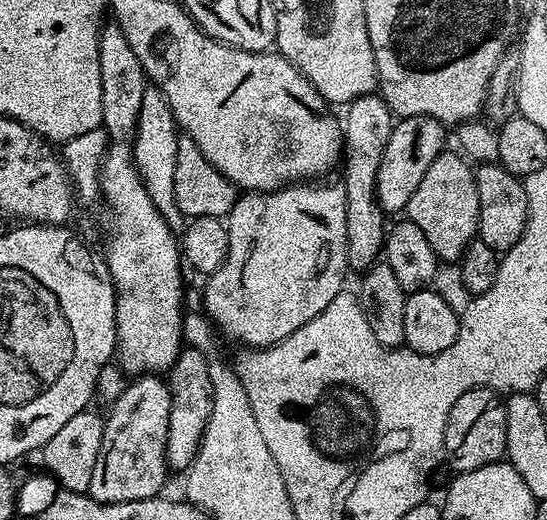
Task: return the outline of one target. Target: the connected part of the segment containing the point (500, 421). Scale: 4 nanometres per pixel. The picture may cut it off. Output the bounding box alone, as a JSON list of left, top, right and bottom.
[444,386,506,471]

